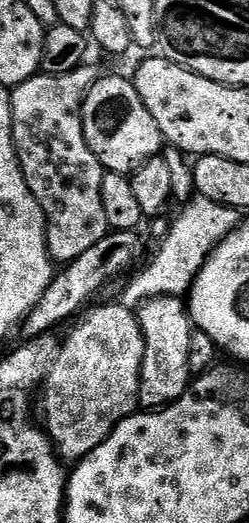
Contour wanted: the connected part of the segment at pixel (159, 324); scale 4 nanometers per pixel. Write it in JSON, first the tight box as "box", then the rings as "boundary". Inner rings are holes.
{"box":[136,296,192,411],"boundary":[[[181,296],[150,298],[137,307],[136,316],[144,335],[142,382],[138,388],[138,399],[147,410],[157,411],[173,401],[179,401],[192,384],[188,367],[188,339],[192,322],[187,302]]]}

